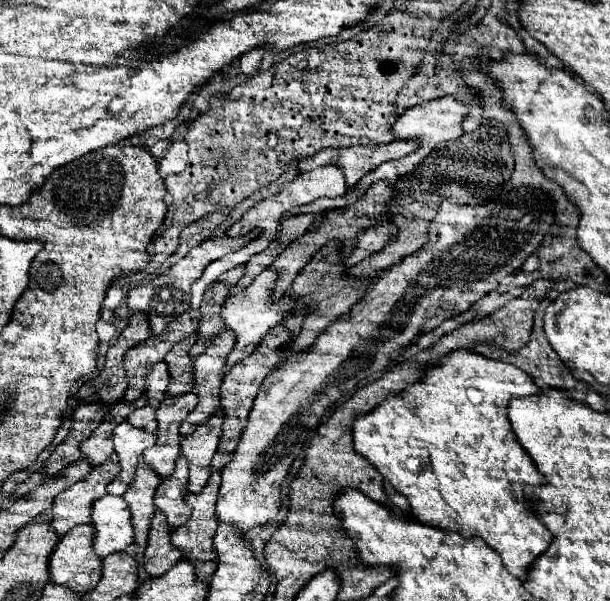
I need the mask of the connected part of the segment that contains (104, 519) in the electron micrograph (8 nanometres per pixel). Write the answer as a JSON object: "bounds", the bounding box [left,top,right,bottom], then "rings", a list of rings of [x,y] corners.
{"bounds":[91,494,133,558],"rings":[[[107,494],[95,500],[91,506],[91,526],[93,550],[101,558],[121,552],[125,546],[133,544],[131,514],[121,496]]]}

